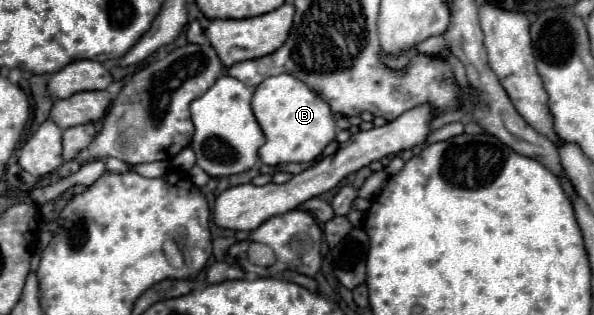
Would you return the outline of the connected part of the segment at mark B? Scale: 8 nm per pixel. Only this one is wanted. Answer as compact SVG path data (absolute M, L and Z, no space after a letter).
M288 73L268 77L256 87L252 111L266 135L266 143L258 151L264 165L310 163L336 137L336 123L330 107L312 89Z

